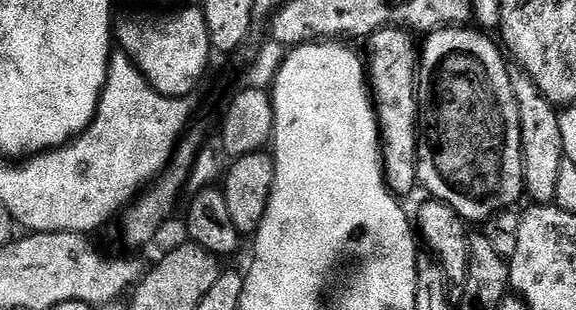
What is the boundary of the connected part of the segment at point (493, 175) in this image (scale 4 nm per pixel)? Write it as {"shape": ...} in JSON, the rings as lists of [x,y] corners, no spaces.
{"shape":[[[449,25],[431,32],[428,39],[418,51],[418,82],[416,84],[416,99],[420,102],[420,126],[422,134],[418,139],[418,183],[421,188],[428,190],[427,194],[434,199],[440,199],[454,208],[460,218],[469,224],[482,225],[487,219],[505,209],[515,208],[516,202],[525,198],[524,189],[524,154],[520,148],[520,122],[518,121],[518,105],[514,101],[514,89],[510,85],[510,63],[505,52],[498,46],[495,38],[487,39],[485,32],[480,29],[471,31],[468,25]]]}

